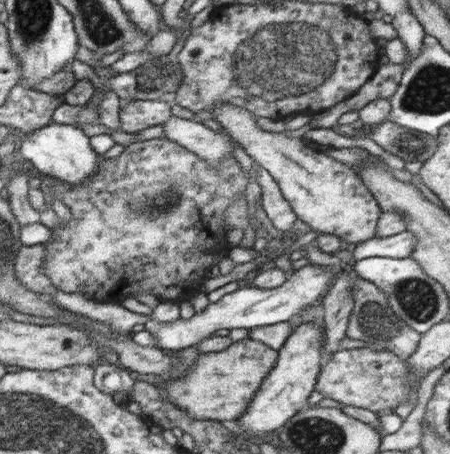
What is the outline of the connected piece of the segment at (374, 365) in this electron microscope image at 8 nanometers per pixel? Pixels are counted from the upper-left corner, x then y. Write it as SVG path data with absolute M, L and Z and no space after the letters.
M369 347L340 349L322 364L315 390L325 399L335 399L353 407L367 408L375 413L394 410L411 399L411 373L407 361L388 350Z

